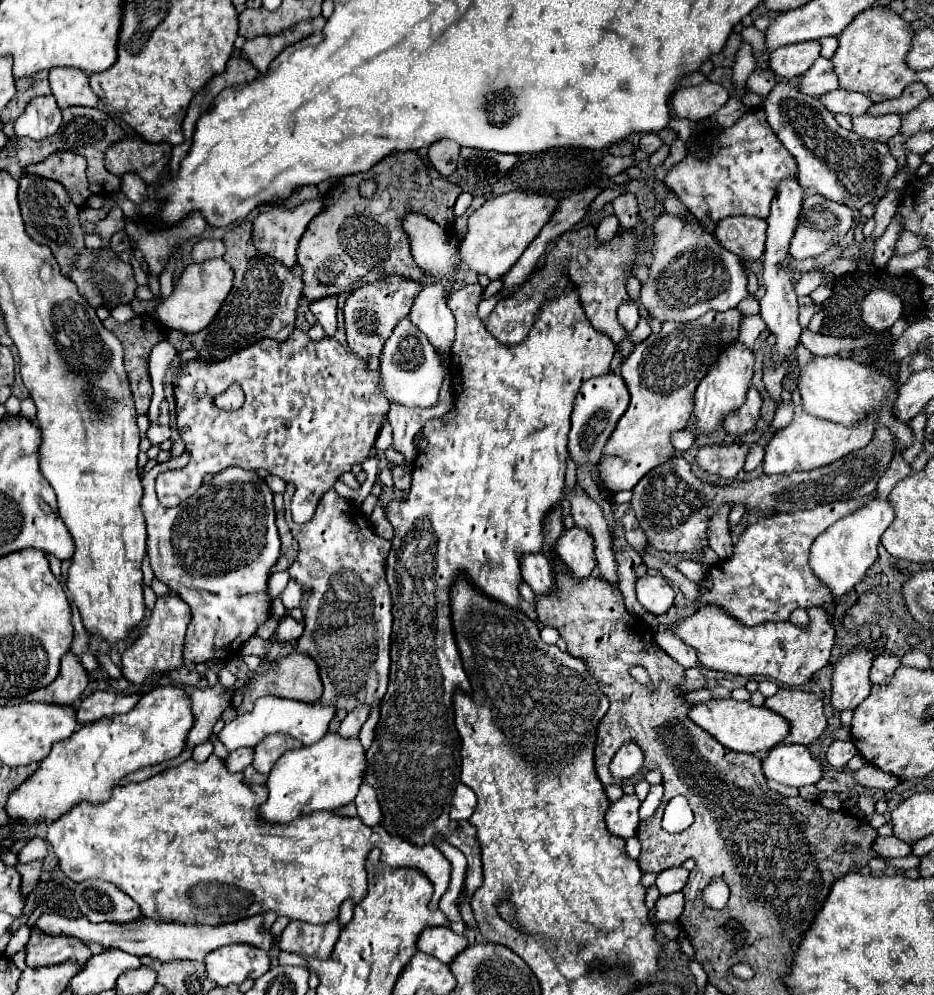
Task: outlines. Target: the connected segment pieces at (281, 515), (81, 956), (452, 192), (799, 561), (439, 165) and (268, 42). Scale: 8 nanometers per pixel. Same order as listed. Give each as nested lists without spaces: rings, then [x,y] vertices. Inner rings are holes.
[[[275,494],[275,512],[277,512],[277,528],[279,528],[279,536],[281,536],[281,560],[279,564],[275,564],[273,572],[277,570],[287,570],[293,560],[297,558],[297,542],[285,522],[285,512],[283,512],[283,496]]]
[[[33,930],[31,940],[27,944],[27,966],[55,966],[67,960],[75,960],[79,966],[91,958],[91,948],[77,938],[71,936],[45,936],[43,932]]]
[[[413,150],[391,152],[366,173],[343,176],[341,182],[329,192],[329,198],[325,198],[321,214],[309,222],[299,242],[297,264],[303,268],[303,296],[313,302],[325,296],[343,294],[353,286],[357,290],[393,274],[415,282],[425,280],[411,258],[401,218],[407,208],[411,208],[427,212],[433,222],[449,230],[453,226],[453,204],[459,194],[461,188],[457,184],[431,176],[423,158]],[[365,178],[375,178],[379,184],[373,198],[359,196],[357,186]]]
[[[873,494],[849,502],[831,502],[819,508],[777,514],[771,518],[763,518],[757,524],[751,524],[735,544],[735,554],[729,560],[719,560],[711,566],[705,582],[693,584],[679,570],[667,566],[663,560],[649,556],[647,552],[639,552],[649,568],[657,568],[665,574],[665,578],[679,586],[689,600],[703,598],[707,604],[717,604],[743,624],[761,624],[761,622],[781,622],[787,620],[789,614],[797,608],[815,608],[833,600],[829,596],[829,588],[825,588],[819,580],[815,580],[809,568],[809,548],[813,540],[825,532],[839,518],[857,512],[865,504],[873,502]]]
[[[439,140],[435,144],[429,146],[427,158],[433,164],[433,168],[441,174],[441,176],[449,176],[455,172],[457,166],[457,156],[459,156],[459,144],[453,140]]]
[[[319,16],[317,20],[305,20],[305,24],[297,24],[297,28],[289,28],[289,32],[281,32],[281,36],[257,36],[253,40],[247,40],[241,56],[247,58],[263,74],[267,72],[269,64],[281,54],[281,50],[285,50],[289,44],[309,38],[315,32],[321,32],[325,22],[327,20]]]

